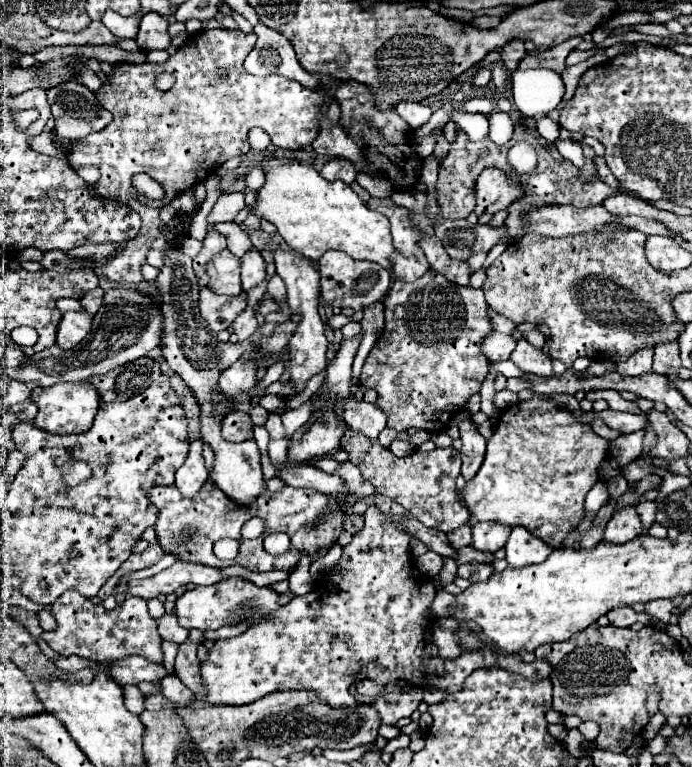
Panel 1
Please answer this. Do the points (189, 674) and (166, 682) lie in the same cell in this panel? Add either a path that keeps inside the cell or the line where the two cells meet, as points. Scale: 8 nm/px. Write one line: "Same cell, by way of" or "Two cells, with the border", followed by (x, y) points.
Two cells, with the border (174, 673), (198, 698)

